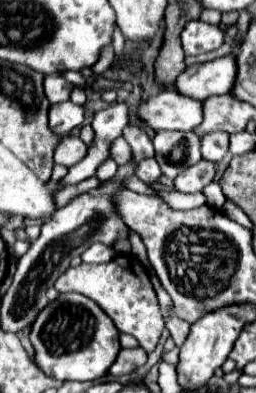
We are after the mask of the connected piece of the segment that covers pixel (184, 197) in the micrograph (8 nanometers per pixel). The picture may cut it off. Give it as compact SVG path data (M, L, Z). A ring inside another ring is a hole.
M159 192L157 194L161 200L165 200L169 206L177 208L177 210L189 210L189 208L197 208L207 204L205 196L199 194L183 194L183 192Z

